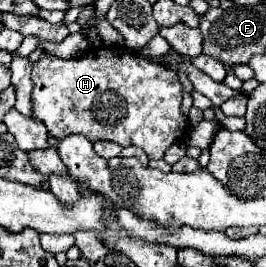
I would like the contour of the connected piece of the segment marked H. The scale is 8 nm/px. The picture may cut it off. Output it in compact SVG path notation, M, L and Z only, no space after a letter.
M98 47L86 51L76 59L60 59L52 55L40 57L32 67L32 117L40 119L54 139L68 135L84 135L88 141L114 141L122 147L138 145L150 159L162 159L164 151L184 139L188 121L180 113L182 105L182 83L174 69L138 57L124 47Z

